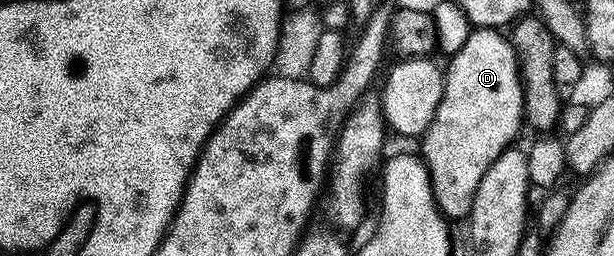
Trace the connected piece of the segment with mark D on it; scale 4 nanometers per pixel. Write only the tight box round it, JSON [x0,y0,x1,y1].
[420,28,526,221]

